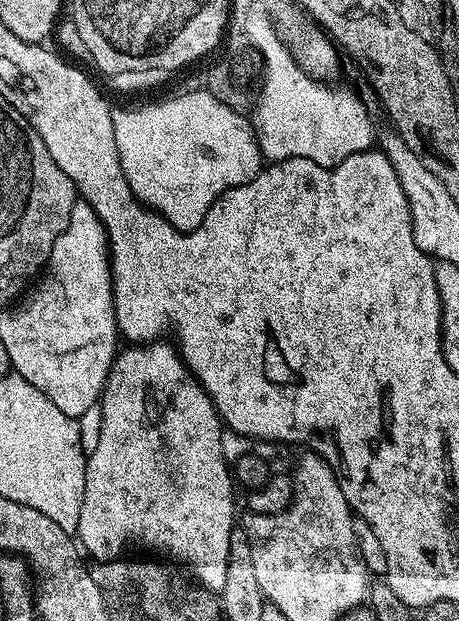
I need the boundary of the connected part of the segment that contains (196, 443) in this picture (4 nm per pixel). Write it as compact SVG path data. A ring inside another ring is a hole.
M149 342L143 346L128 346L121 351L112 361L112 371L108 374L108 380L104 383L102 397L104 421L101 426L101 434L98 446L93 452L87 453L88 469L86 470L86 494L82 494L82 514L78 518L78 544L81 549L88 548L87 555L103 562L121 555L120 548L128 548L131 544L141 544L144 548L153 548L156 552L165 552L173 556L180 564L185 564L198 581L199 587L219 590L224 586L224 565L230 562L230 534L234 527L232 521L232 488L234 489L234 476L226 467L226 461L222 454L221 429L216 428L218 417L216 408L208 399L206 390L192 373L184 367L184 357L179 355L175 347L167 348L164 342Z

